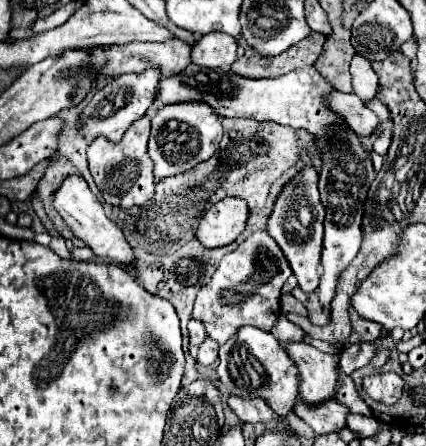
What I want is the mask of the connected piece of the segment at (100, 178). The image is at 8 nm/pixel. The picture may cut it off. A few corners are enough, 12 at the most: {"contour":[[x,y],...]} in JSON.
{"contour":[[149,118],[119,142],[99,136],[89,170],[107,204],[143,206],[155,192]]}

